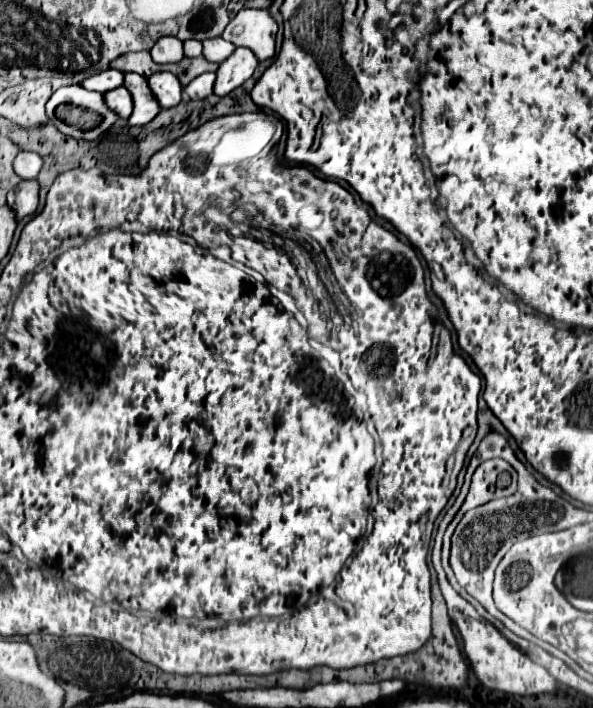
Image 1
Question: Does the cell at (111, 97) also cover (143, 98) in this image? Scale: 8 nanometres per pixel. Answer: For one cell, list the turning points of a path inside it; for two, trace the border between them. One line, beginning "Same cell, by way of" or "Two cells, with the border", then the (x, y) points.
Two cells, with the border (124, 85), (125, 89), (129, 90), (129, 93), (132, 94), (133, 98), (133, 112), (130, 116), (130, 119), (126, 122)

